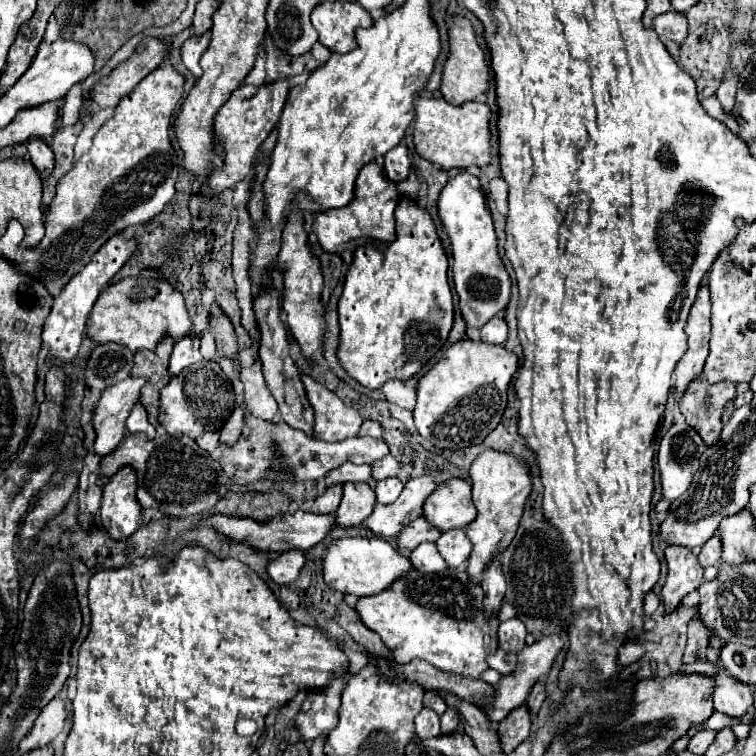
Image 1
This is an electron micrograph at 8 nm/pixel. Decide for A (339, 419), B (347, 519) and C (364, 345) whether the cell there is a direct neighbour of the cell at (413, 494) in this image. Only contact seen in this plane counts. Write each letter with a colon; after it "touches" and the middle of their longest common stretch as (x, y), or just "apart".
A: apart
B: touches (371, 513)
C: apart

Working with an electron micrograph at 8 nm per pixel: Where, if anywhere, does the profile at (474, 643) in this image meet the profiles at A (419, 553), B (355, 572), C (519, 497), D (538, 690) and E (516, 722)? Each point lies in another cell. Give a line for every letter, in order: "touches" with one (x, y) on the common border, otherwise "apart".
A: touches (429, 571)
B: touches (389, 585)
C: touches (470, 578)
D: apart
E: apart

